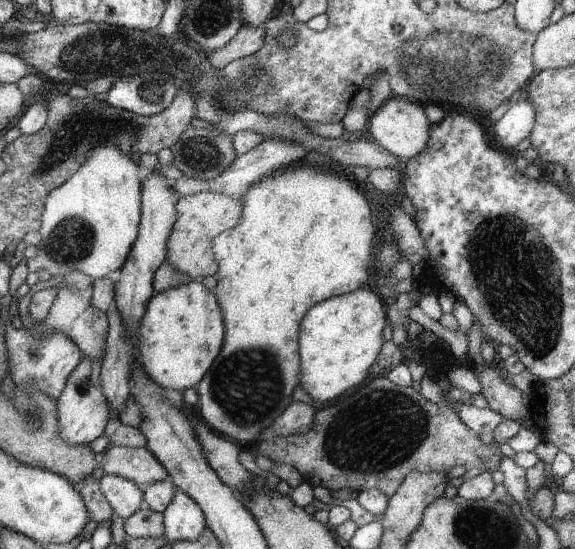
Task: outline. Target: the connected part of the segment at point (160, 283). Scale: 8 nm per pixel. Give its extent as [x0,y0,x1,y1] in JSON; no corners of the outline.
[153,193,243,293]

